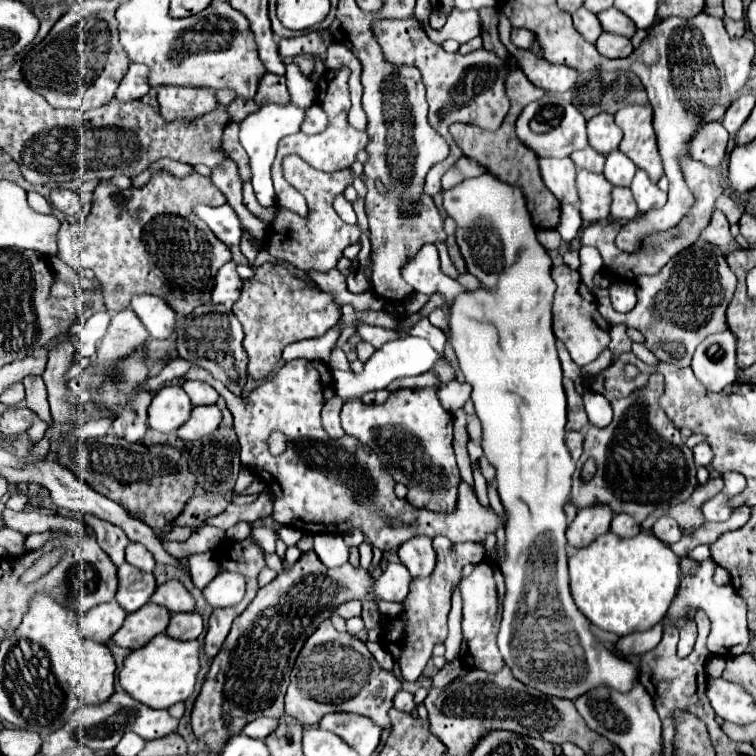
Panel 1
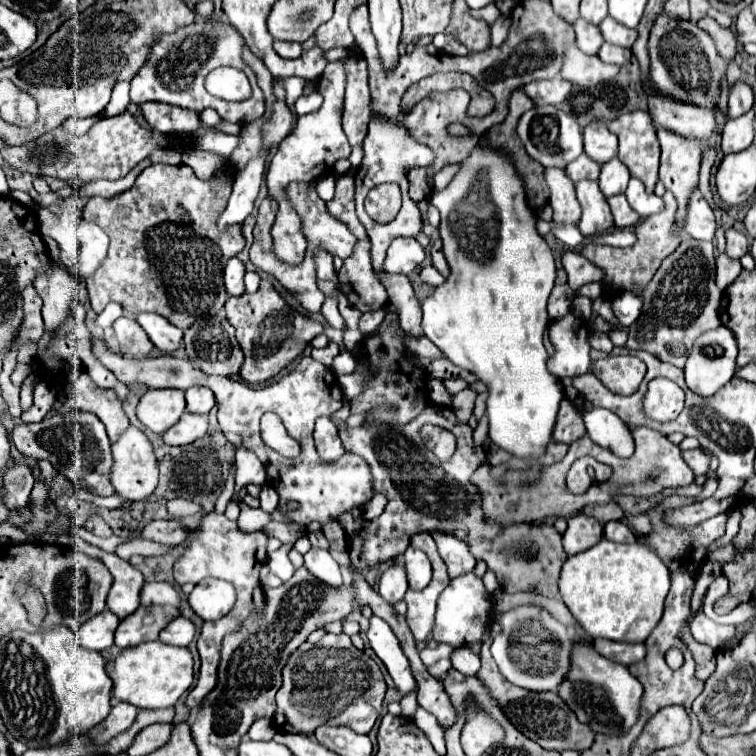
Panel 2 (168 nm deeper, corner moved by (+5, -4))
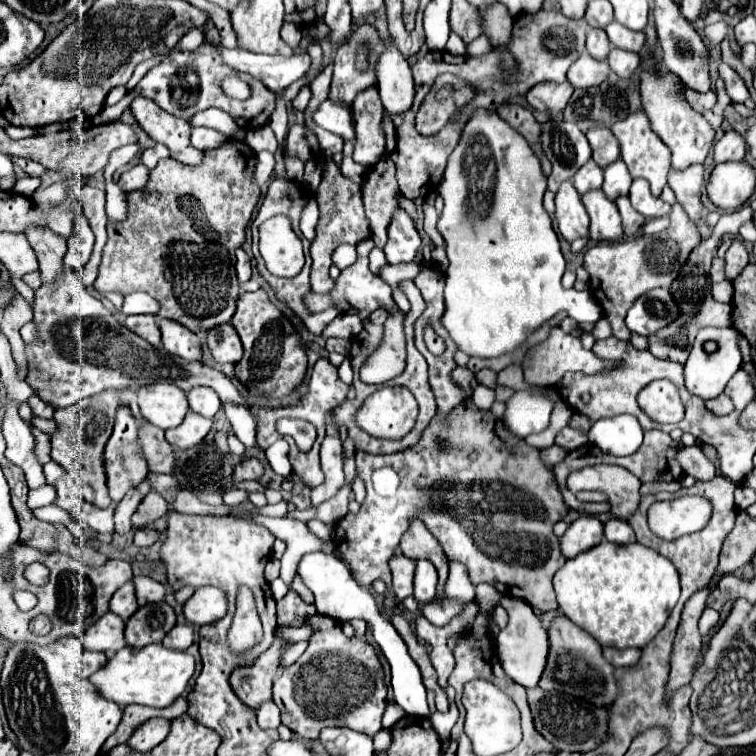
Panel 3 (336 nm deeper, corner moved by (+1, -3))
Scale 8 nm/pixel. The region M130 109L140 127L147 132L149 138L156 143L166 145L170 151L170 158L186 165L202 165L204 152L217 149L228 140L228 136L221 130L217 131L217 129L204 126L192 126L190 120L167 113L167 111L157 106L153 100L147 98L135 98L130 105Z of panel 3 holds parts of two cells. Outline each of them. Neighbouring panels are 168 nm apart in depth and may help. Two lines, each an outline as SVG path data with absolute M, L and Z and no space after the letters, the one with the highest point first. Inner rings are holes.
M135 98L130 109L149 138L166 145L170 151L170 158L186 165L203 164L204 152L195 149L190 142L190 120L167 113L147 98Z
M192 126L190 140L195 149L206 152L223 146L223 143L227 142L228 136L221 130L217 131L217 129L204 126Z

